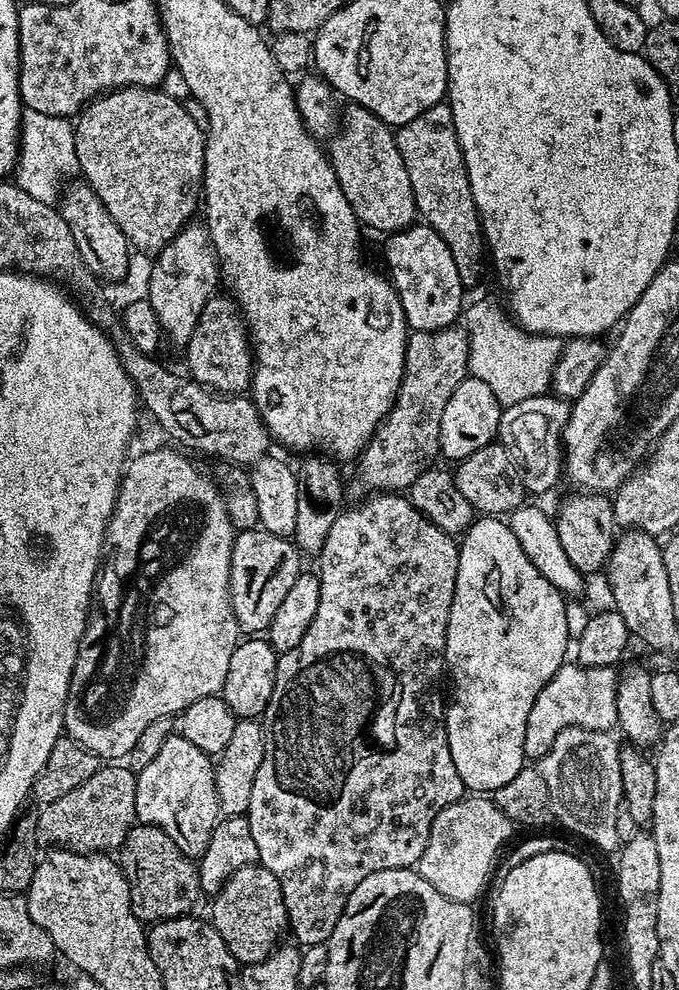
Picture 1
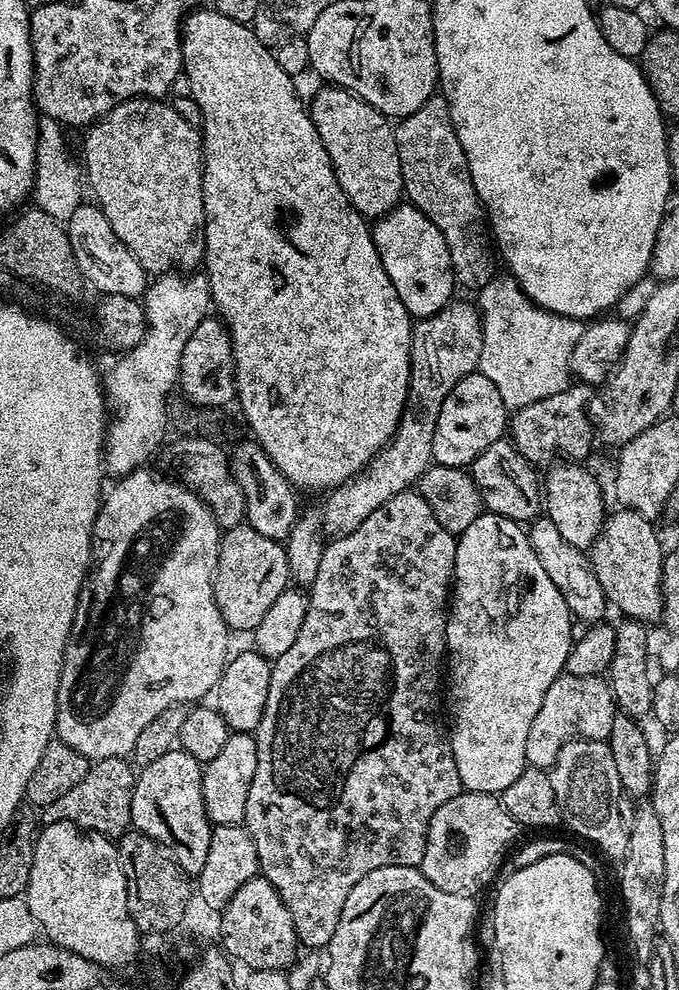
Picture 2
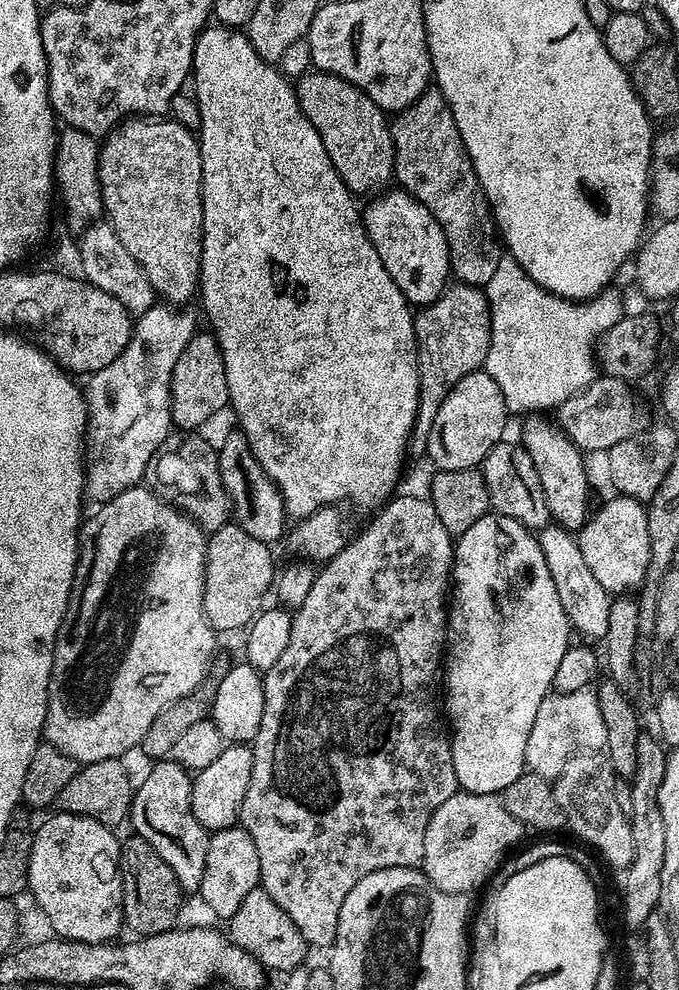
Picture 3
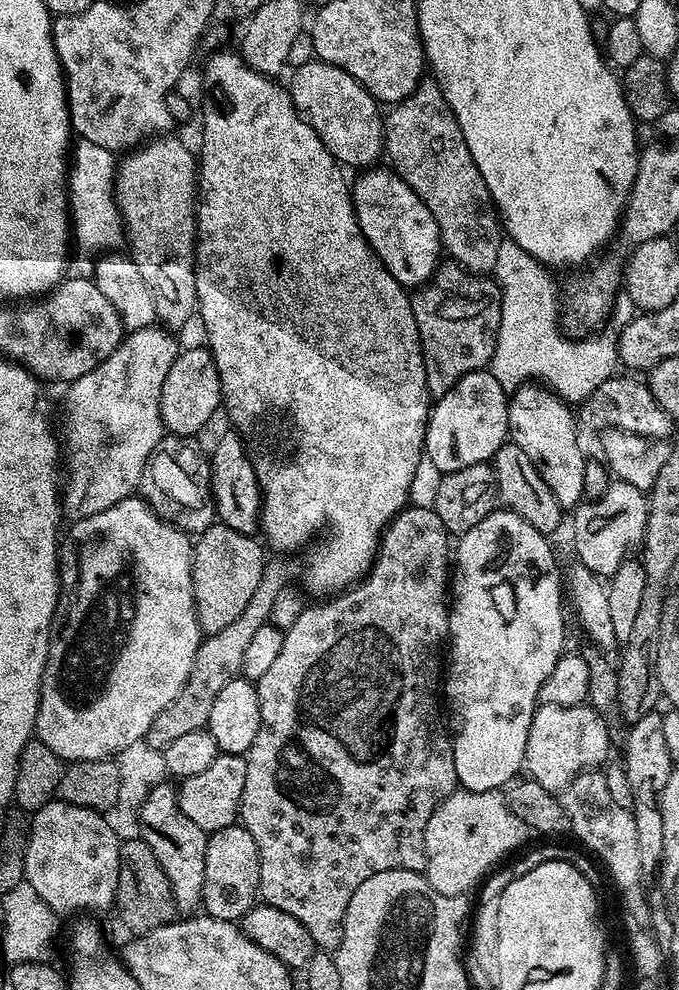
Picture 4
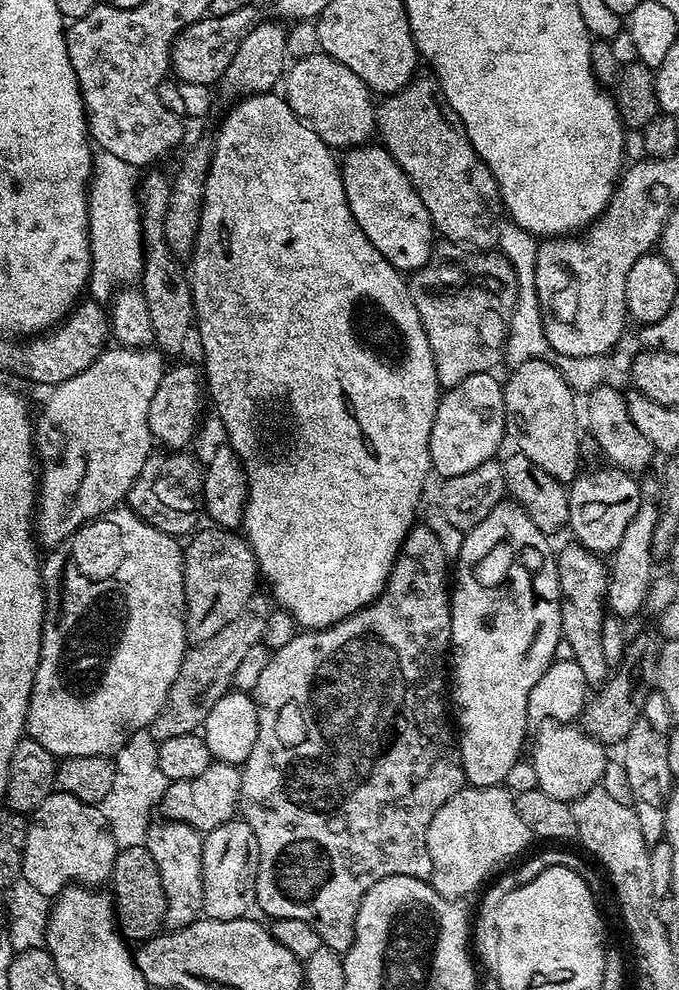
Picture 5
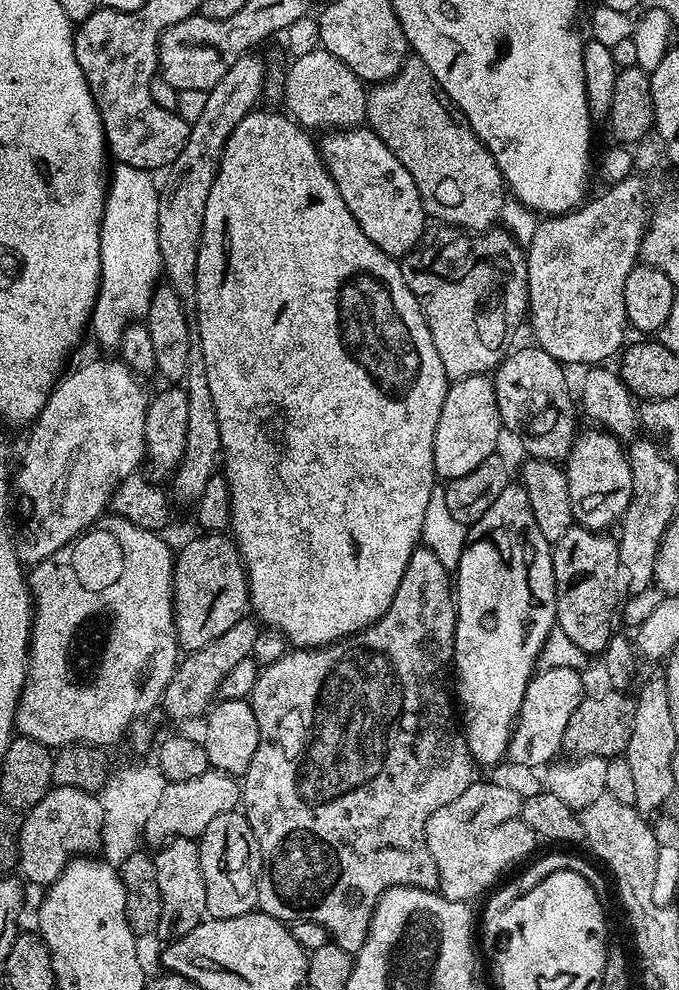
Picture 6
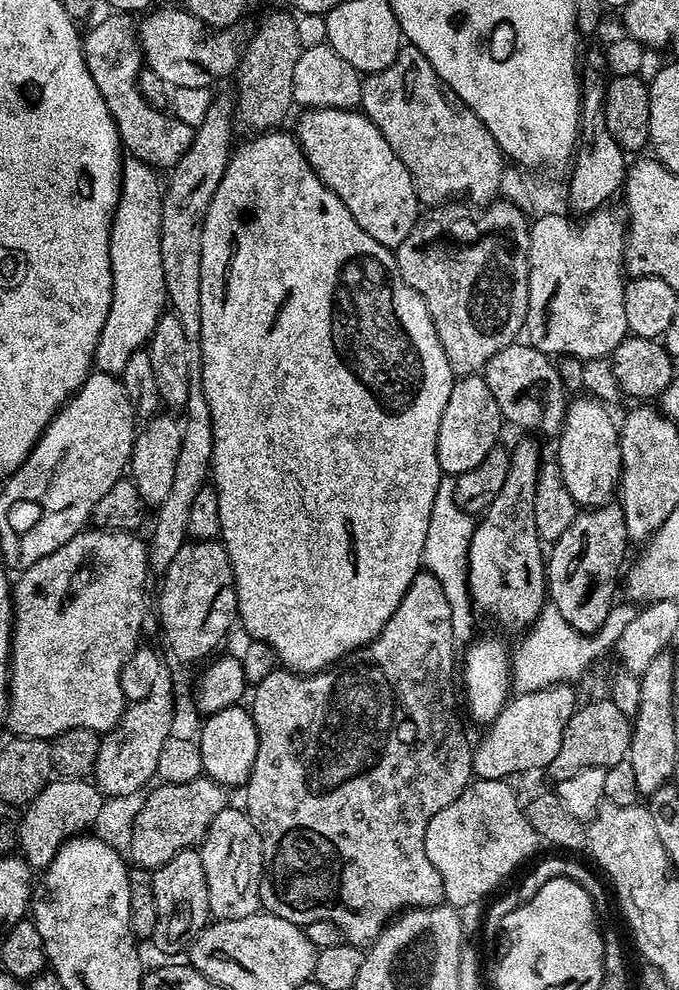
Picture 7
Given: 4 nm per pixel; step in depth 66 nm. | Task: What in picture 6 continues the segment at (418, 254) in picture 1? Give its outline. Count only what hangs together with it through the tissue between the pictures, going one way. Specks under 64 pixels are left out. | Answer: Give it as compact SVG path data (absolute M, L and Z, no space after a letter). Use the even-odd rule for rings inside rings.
M367 126L328 130L319 137L318 147L330 178L342 194L342 202L354 214L354 222L362 226L362 234L393 258L403 258L421 243L426 213L420 201L418 186L410 178L410 170L390 154L390 150Z

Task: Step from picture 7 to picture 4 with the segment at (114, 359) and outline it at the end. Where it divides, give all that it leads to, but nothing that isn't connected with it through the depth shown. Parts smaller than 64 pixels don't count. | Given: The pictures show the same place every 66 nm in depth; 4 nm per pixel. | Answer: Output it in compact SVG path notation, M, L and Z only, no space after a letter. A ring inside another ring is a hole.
M77 139L70 148L70 171L68 173L68 210L70 224L74 229L74 244L86 251L116 250L125 243L124 224L120 221L120 211L116 205L116 170L118 167L117 153L106 150L102 146L94 146L94 142Z

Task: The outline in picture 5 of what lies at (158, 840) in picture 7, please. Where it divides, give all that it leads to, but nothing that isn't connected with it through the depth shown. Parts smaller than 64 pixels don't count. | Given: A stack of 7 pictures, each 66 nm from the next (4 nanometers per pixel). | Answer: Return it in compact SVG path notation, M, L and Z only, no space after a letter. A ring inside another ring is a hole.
M213 762L198 774L198 778L173 780L169 783L165 794L158 805L163 819L177 820L197 828L201 834L207 834L237 815L240 806L240 787L242 778L240 768L235 764Z

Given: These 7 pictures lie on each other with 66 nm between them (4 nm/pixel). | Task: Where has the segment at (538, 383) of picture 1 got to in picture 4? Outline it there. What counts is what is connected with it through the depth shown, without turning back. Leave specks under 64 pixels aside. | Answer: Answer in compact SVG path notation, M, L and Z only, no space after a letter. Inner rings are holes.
M507 238L501 239L498 246L498 262L494 269L494 279L500 285L500 320L498 338L495 344L495 354L488 370L497 378L498 384L504 391L516 391L521 385L529 382L541 382L546 385L565 403L577 404L584 403L590 394L602 386L603 382L615 375L619 365L619 347L615 334L619 334L637 315L638 309L630 294L620 291L615 298L615 306L606 321L607 328L613 332L599 331L583 338L566 338L562 336L558 328L558 298L560 299L558 288L552 282L553 273L547 267L526 254L518 242Z

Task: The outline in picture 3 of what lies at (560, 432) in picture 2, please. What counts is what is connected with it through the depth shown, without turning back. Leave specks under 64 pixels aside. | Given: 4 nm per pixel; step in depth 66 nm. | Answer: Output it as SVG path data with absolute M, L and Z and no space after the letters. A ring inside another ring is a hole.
M597 375L580 393L567 398L555 409L555 423L579 446L581 452L603 453L618 442L631 440L633 436L649 431L648 412L643 402L632 393L632 388L629 381L617 376Z

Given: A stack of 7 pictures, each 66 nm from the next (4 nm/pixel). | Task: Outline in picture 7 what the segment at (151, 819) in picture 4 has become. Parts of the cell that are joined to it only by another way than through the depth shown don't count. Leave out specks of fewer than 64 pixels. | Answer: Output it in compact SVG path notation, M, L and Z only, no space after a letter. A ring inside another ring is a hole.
M187 848L170 862L166 862L162 867L152 872L152 889L154 890L154 906L158 906L158 922L154 922L154 934L150 938L160 952L165 952L165 957L172 958L175 952L183 953L196 939L198 933L208 927L210 923L210 913L208 910L208 891L206 890L206 870L202 870L202 858L196 848Z

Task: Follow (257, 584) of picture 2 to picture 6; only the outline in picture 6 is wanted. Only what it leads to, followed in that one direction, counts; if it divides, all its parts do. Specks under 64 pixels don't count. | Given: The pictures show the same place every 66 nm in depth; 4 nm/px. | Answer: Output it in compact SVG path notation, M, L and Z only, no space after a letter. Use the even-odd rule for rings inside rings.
M210 532L199 535L186 541L180 552L178 548L172 565L172 613L176 623L176 642L185 653L214 642L214 638L230 630L231 626L243 619L250 602L247 572L235 541L225 533Z

